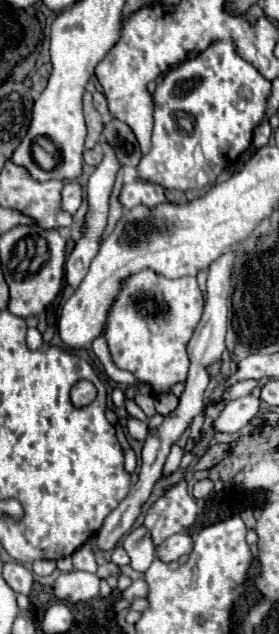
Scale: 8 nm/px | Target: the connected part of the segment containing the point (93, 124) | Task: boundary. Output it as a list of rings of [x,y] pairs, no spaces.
[[[85,94],[83,96],[83,114],[85,114],[85,122],[87,122],[85,148],[93,148],[101,140],[103,120],[101,120],[101,114],[95,110],[95,106],[91,102],[91,94]]]

